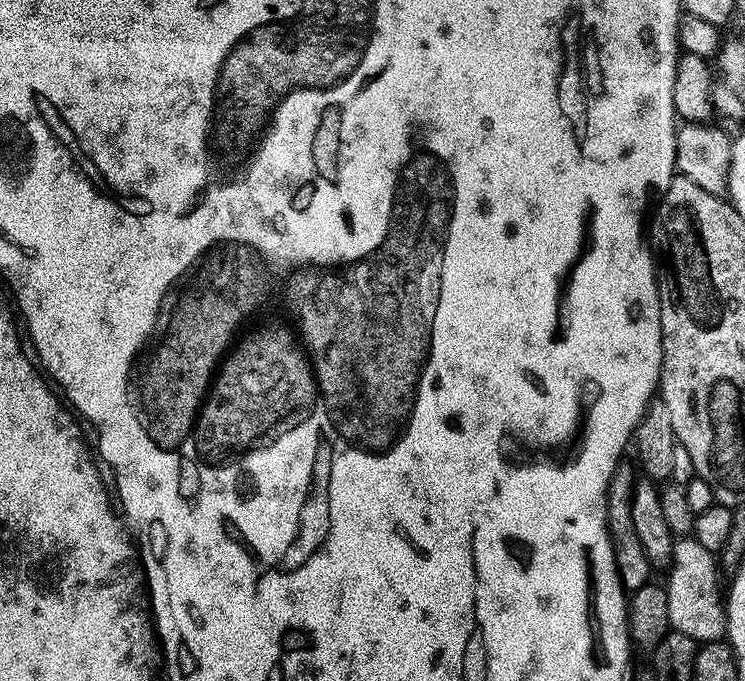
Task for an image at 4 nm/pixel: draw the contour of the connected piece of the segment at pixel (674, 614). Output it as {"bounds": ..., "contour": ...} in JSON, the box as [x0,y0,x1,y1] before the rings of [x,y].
{"bounds":[667,538,728,642],"contour":[[[680,538],[673,543],[672,563],[667,572],[671,627],[697,642],[719,641],[728,627],[728,613],[722,588],[720,592],[722,573],[717,557],[695,538]]]}

